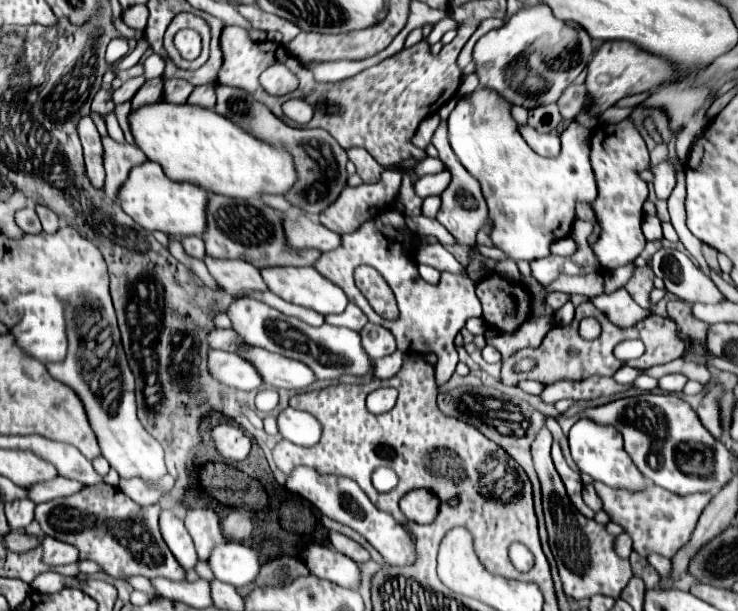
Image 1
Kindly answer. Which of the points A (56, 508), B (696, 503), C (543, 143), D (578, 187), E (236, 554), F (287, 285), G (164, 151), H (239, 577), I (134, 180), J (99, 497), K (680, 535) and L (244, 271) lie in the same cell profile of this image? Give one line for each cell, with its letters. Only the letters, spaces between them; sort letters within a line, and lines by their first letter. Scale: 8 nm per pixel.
A J
B K
C
D
E H
F
G
I
L

